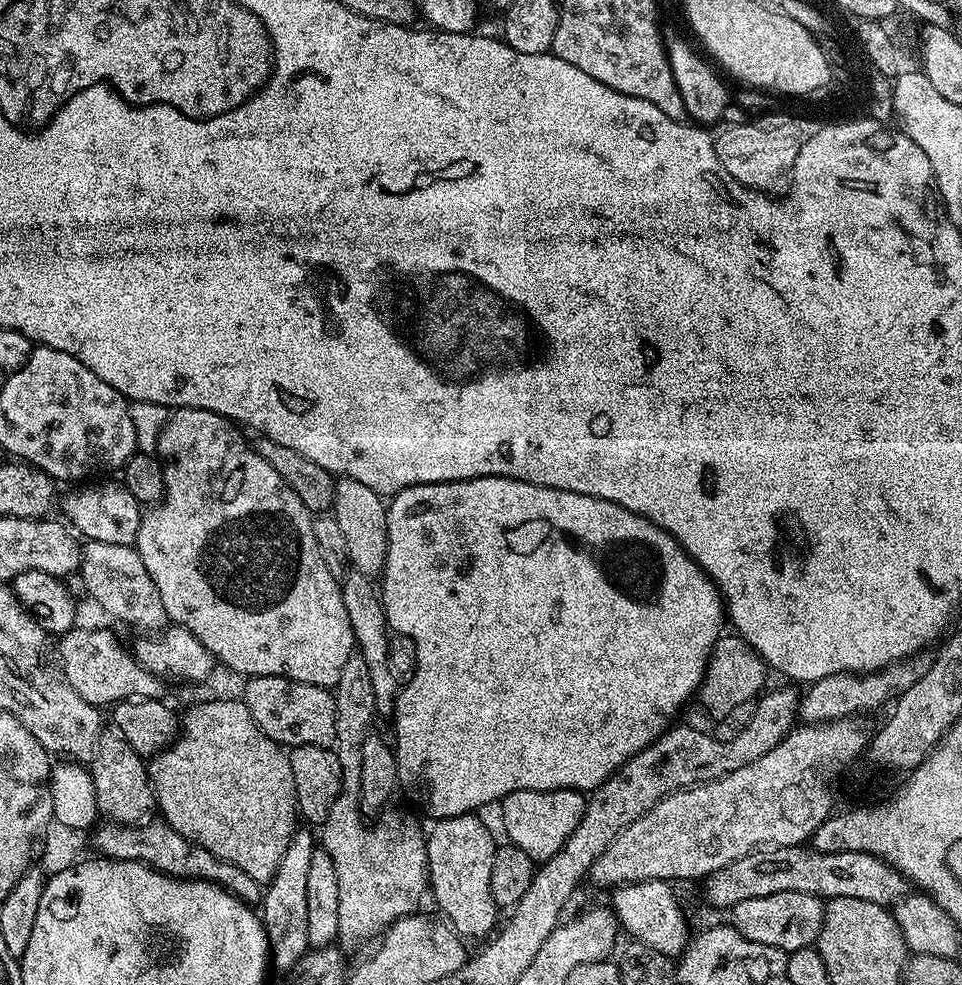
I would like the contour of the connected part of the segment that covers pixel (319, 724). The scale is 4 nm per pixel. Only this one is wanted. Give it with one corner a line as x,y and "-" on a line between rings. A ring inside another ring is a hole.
254,676
247,681
248,684
242,693
242,699
245,706
250,710
250,714
254,714
254,722
260,724
260,728
273,740
274,743
283,746
285,749
291,750
298,746
322,746
323,748
332,748
336,743
336,731
334,730
334,722
336,721
336,698
329,689
322,686
310,686
306,682
298,682
291,680
285,676

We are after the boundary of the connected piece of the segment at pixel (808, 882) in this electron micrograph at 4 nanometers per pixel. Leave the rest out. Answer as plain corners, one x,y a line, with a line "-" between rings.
811,846
757,850
733,860
707,877
704,896
712,908
730,910
746,898
766,898
766,894
801,892
819,896
825,901
834,898
862,898
885,906
895,905
909,895
910,882
894,866
882,858
865,852
817,852

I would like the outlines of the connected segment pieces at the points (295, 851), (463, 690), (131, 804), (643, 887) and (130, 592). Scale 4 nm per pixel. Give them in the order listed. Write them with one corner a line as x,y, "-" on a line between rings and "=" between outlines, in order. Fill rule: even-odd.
304,826
297,827
290,846
282,856
282,862
271,882
262,892
262,919
268,932
271,961
280,968
295,969
303,956
310,951
306,934
306,881
310,867
310,854
314,850
314,836
=
479,476
473,480
451,480
445,484
419,484
413,488
403,488
387,501
388,517
386,518
386,562
378,580
380,601
386,614
386,622
393,633
396,632
406,639
412,640
416,647
416,673
408,680
408,685
399,689
394,709
396,720
396,779
401,789
408,791
408,796
416,804
421,804
436,820
445,820
451,816
467,816
479,813
483,804
495,805
503,801
505,796
518,790
538,790
553,792
575,788
585,794
591,793
599,784
605,784
634,754
646,750
663,733
673,727
676,715
684,708
688,699
697,695
700,683
704,681
704,671
708,669
708,659
712,656
712,647
719,642
726,628
726,605
719,588
712,583
702,569
682,550
677,540
672,539
658,524
651,524
646,518
618,506
614,502
606,502
602,498
594,498
586,494
574,494
570,490
554,490
541,484
531,484
521,480
511,480
505,476
=
101,731
100,739
96,742
96,758
91,761
90,771
96,791
96,807
105,821
139,826
151,817
148,815
154,812
154,797
148,764
145,757
139,756
119,732
=
643,880
637,884
622,884
611,889
610,907
616,919
632,935
633,941
646,947
661,951
662,954
676,958
690,944
688,920
678,897
672,893
673,885
667,880
=
87,541
80,554
78,575
85,579
87,595
96,599
97,606
114,619
132,628
141,628
139,631
144,634
159,633
169,623
166,606
162,606
162,594
158,594
158,586
154,586
154,578
150,578
146,566
142,566
135,547

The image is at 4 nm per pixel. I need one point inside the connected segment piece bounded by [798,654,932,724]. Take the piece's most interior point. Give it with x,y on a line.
842,696

